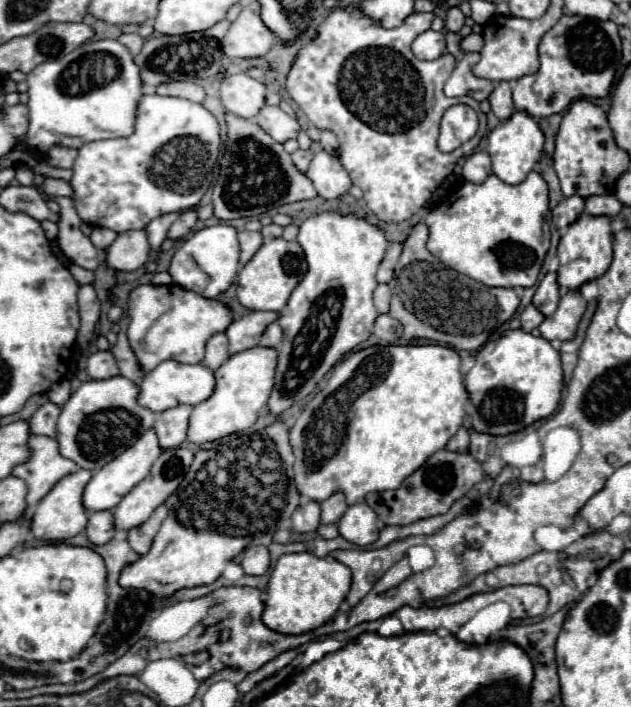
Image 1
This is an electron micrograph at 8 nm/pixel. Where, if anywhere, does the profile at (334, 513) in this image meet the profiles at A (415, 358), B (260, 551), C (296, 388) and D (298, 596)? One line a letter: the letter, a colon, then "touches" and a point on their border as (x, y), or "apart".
A: touches (334, 492)
B: apart
C: apart
D: apart

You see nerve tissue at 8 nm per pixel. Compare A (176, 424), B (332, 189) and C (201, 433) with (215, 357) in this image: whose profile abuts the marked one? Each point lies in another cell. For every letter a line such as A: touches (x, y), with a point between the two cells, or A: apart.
A: apart
B: apart
C: touches (222, 363)

